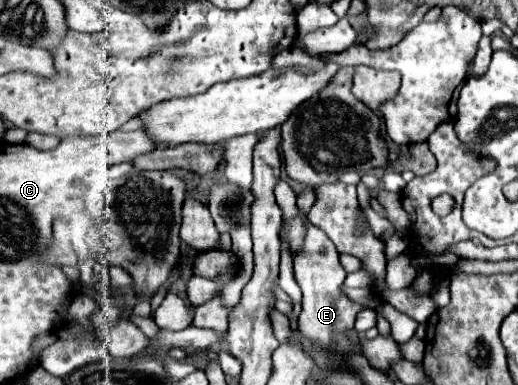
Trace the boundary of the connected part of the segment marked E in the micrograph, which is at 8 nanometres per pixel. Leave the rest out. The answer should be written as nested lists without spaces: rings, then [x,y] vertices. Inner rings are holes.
[[[308,223],[308,235],[304,243],[304,255],[300,259],[294,259],[294,275],[298,285],[302,287],[302,313],[298,319],[298,329],[304,337],[312,339],[314,343],[320,343],[324,347],[330,347],[334,351],[352,351],[348,347],[348,339],[344,339],[344,331],[354,327],[356,313],[366,309],[358,303],[352,303],[342,291],[342,283],[346,277],[346,271],[342,269],[338,261],[338,251],[334,243],[328,239],[324,231],[318,227],[312,227]]]

